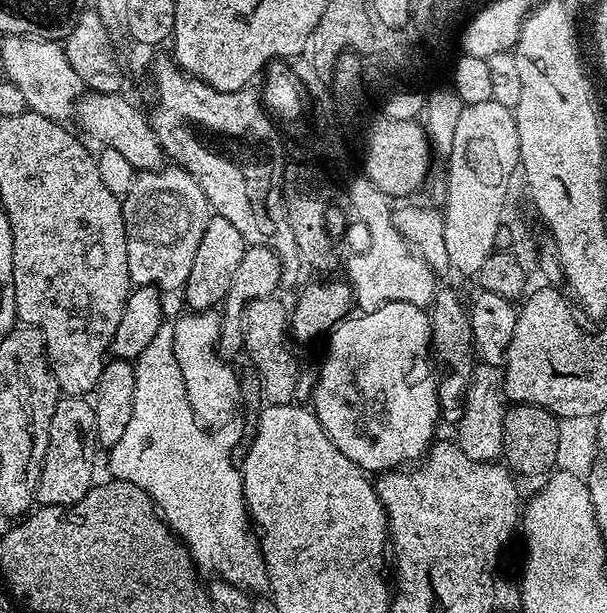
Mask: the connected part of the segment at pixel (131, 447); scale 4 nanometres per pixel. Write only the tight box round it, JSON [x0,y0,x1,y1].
[108,324,269,592]

